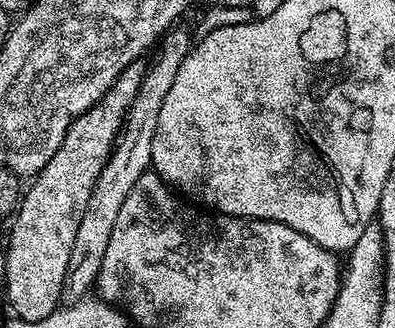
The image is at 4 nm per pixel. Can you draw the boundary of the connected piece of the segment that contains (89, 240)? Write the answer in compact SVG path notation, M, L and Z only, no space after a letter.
M175 26L158 41L153 53L154 61L145 65L140 90L136 90L136 98L132 98L132 106L128 106L124 127L114 141L114 149L110 151L110 159L106 161L104 170L100 170L100 178L96 178L96 186L92 186L92 198L88 198L88 206L84 206L84 218L80 218L80 227L72 241L72 254L68 254L68 270L62 283L62 300L66 304L77 304L89 293L86 291L89 288L91 291L95 285L112 226L116 224L116 214L120 212L120 206L124 206L124 198L132 194L132 186L140 182L145 172L151 171L152 138L156 138L160 106L164 104L164 97L172 88L172 82L176 82L176 73L191 47L191 33L186 33L181 26Z

